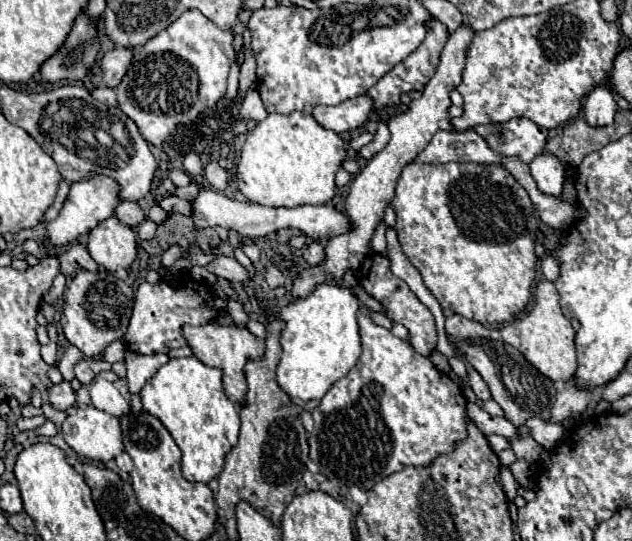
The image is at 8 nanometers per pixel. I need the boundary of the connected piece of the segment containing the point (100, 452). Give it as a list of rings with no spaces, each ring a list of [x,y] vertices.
[[[95,406],[73,408],[61,426],[63,440],[89,460],[113,460],[123,452],[119,418],[97,410]]]

